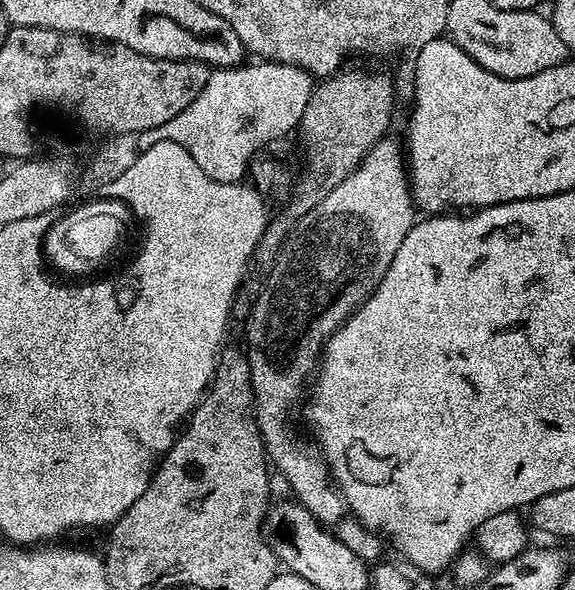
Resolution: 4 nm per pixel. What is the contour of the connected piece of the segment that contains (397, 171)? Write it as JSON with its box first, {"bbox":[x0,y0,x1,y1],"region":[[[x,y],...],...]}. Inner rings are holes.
{"bbox":[246,135,418,527],"region":[[[386,135],[365,155],[360,166],[353,173],[346,175],[346,179],[342,179],[342,183],[338,183],[338,187],[334,187],[334,191],[330,191],[330,195],[326,195],[326,199],[319,201],[306,215],[302,215],[300,221],[296,222],[296,225],[288,235],[288,240],[284,242],[284,246],[280,249],[276,261],[272,265],[272,269],[263,278],[264,290],[261,293],[257,292],[255,294],[251,314],[246,321],[246,324],[248,324],[248,345],[246,344],[246,352],[248,362],[250,363],[250,383],[252,384],[254,416],[257,425],[260,426],[260,438],[264,441],[264,452],[267,460],[274,466],[275,472],[277,469],[288,480],[288,485],[292,488],[291,496],[304,505],[306,511],[310,511],[310,515],[314,515],[314,519],[324,527],[332,527],[345,520],[344,513],[346,517],[346,506],[344,497],[340,493],[340,490],[336,488],[328,464],[324,462],[323,456],[311,444],[308,446],[296,434],[296,425],[292,422],[292,416],[295,415],[296,408],[299,405],[301,408],[302,402],[305,400],[306,390],[309,388],[310,382],[313,380],[314,374],[321,364],[325,345],[344,326],[345,321],[359,309],[361,303],[368,300],[369,295],[376,291],[378,283],[382,283],[386,271],[390,271],[390,263],[394,263],[394,255],[398,255],[398,247],[402,247],[402,239],[406,239],[406,235],[412,230],[412,226],[416,224],[417,220],[418,209],[412,200],[412,186],[408,175],[405,150],[402,148],[401,142],[399,145],[392,138],[392,135]]]}

